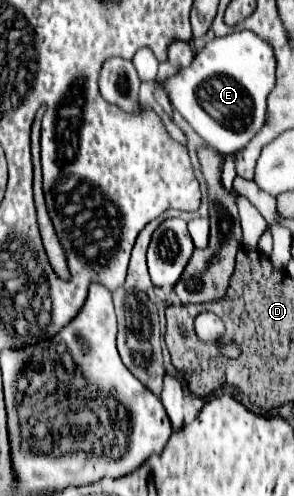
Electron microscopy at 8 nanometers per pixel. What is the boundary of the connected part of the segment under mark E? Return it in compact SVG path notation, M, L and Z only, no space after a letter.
M239 31L209 41L185 69L173 75L165 89L175 109L189 125L221 155L245 147L263 127L267 115L267 95L275 85L273 47L253 31Z

